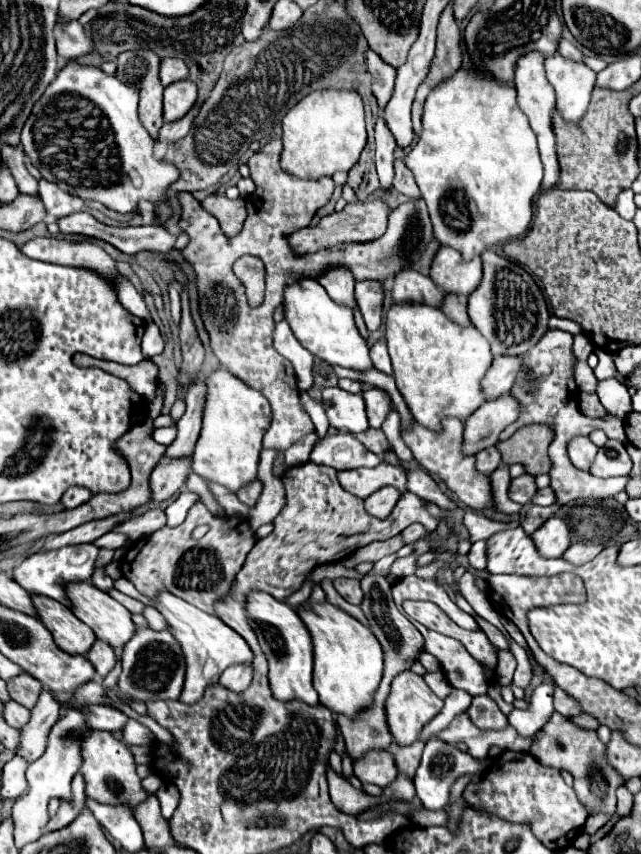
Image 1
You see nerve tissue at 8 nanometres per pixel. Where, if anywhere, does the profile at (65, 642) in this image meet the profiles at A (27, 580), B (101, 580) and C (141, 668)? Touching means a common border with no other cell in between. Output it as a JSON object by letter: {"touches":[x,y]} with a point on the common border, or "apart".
{"A":{"touches":[52,599]},"B":"apart","C":"apart"}

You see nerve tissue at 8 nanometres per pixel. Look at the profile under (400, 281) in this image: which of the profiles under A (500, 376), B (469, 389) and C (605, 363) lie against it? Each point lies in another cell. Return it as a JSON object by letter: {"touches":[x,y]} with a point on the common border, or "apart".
{"A":"apart","B":{"touches":[419,302]},"C":"apart"}

